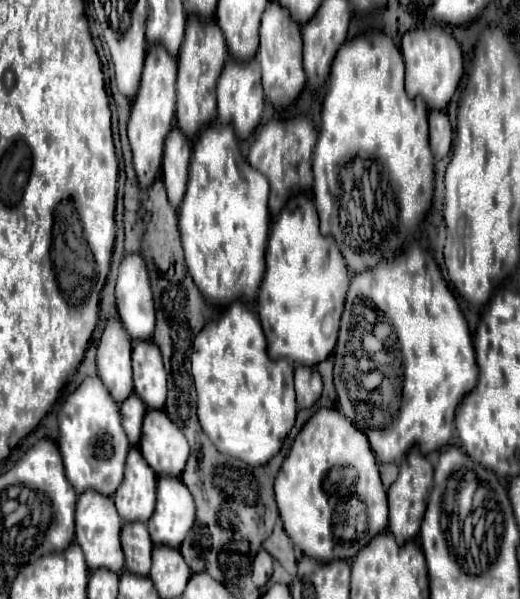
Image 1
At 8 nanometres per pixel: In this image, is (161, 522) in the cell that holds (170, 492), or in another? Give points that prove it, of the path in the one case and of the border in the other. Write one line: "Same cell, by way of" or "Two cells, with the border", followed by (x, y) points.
Same cell, by way of (162, 522)

